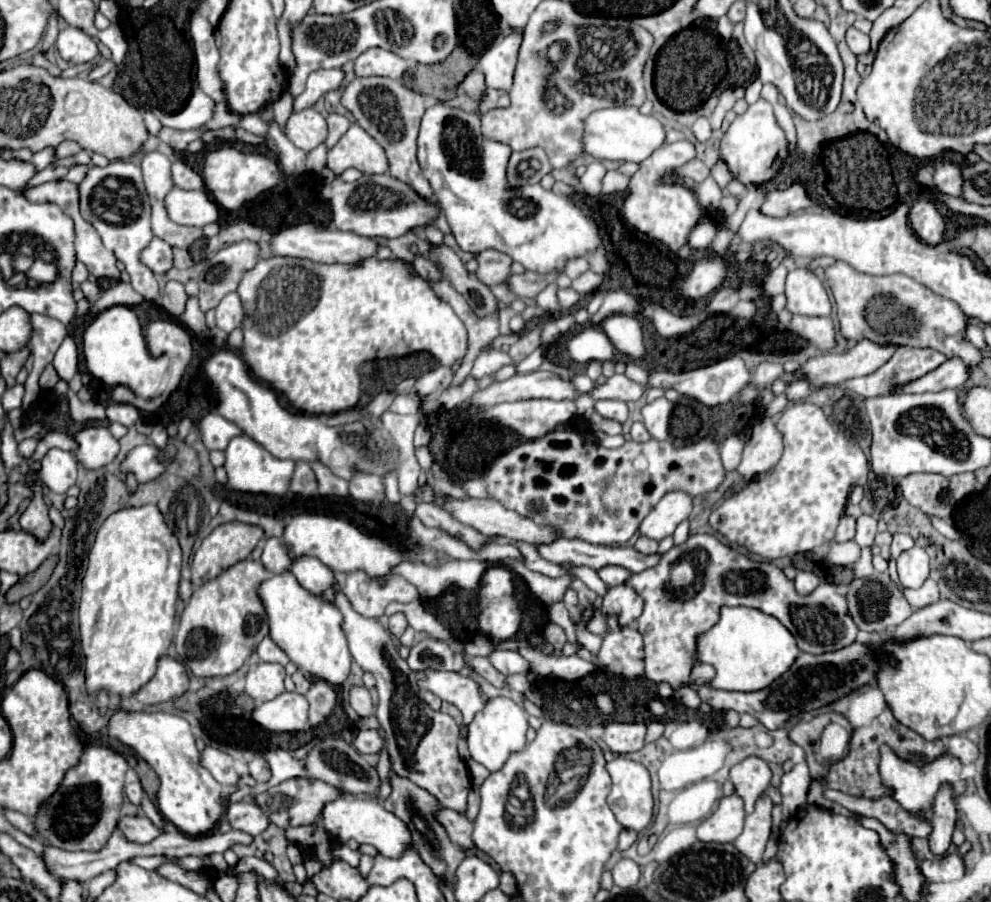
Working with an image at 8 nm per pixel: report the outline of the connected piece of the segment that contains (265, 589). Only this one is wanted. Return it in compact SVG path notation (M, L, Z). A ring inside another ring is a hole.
M290 570L272 574L264 580L258 586L258 596L268 614L270 638L290 656L294 664L298 664L300 670L336 686L348 678L352 656L340 628L342 614L332 602L302 588Z

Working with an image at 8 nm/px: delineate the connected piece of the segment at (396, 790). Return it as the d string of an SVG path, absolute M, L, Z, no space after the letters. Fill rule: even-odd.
M386 744L380 752L380 760L376 764L376 770L378 770L380 780L388 782L392 786L392 794L384 802L384 808L390 810L392 814L396 814L398 818L402 818L408 824L408 828L414 836L414 844L416 844L416 850L418 850L420 858L434 870L434 874L438 878L444 876L446 880L452 882L458 864L464 860L466 854L450 842L444 826L436 820L436 812L442 810L442 804L438 804L438 800L434 800L434 796L430 796L430 792L426 792L424 788L418 788L414 782L402 778L402 776L390 776L390 756L386 756Z

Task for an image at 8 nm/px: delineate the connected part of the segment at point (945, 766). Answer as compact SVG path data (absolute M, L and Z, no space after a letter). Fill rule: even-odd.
M882 746L882 760L880 760L880 776L882 776L882 782L894 790L894 800L904 808L908 810L910 814L916 814L920 810L924 810L926 814L930 814L930 806L934 802L934 796L936 796L936 790L948 782L952 784L956 796L962 794L966 790L966 784L964 780L960 778L960 768L962 764L950 756L950 754L944 754L940 758L936 758L932 764L922 764L920 760L916 764L910 764L910 762L904 762L900 760L888 746Z

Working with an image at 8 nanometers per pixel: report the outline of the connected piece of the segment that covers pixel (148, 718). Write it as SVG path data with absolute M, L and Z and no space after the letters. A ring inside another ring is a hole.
M120 708L110 720L110 736L130 746L160 776L158 810L186 836L204 836L212 832L224 814L224 788L200 764L200 752L190 724L178 714L166 712L128 712Z

